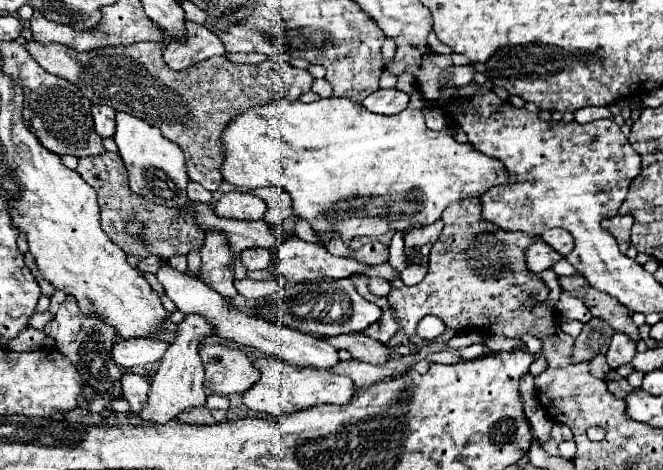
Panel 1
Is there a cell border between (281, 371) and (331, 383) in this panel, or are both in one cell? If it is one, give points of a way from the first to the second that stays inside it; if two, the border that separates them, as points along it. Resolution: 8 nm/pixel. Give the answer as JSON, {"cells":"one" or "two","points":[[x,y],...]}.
{"cells":"one","points":[[303,383]]}

